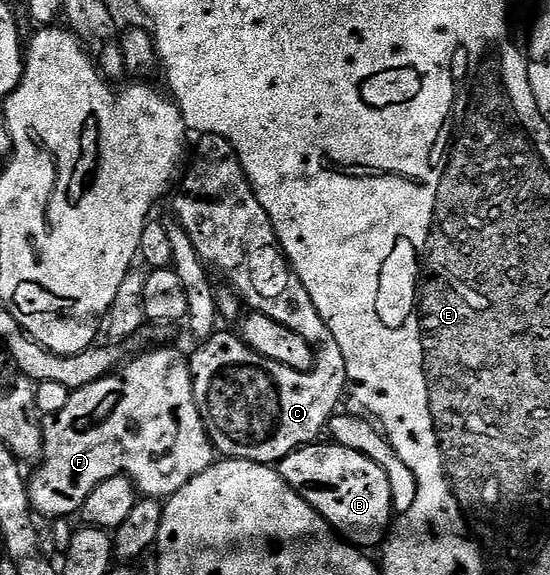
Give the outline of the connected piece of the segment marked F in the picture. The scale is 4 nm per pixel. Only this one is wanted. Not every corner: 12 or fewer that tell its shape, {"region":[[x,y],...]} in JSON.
{"region":[[155,348],[42,421],[40,517],[216,463],[188,357]]}

